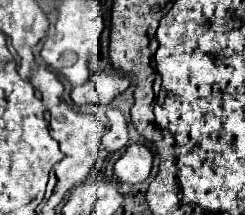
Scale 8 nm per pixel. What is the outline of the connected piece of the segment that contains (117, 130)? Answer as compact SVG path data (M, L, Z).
M107 109L107 117L111 121L109 131L103 135L103 147L107 151L119 151L127 145L127 121L119 109Z

